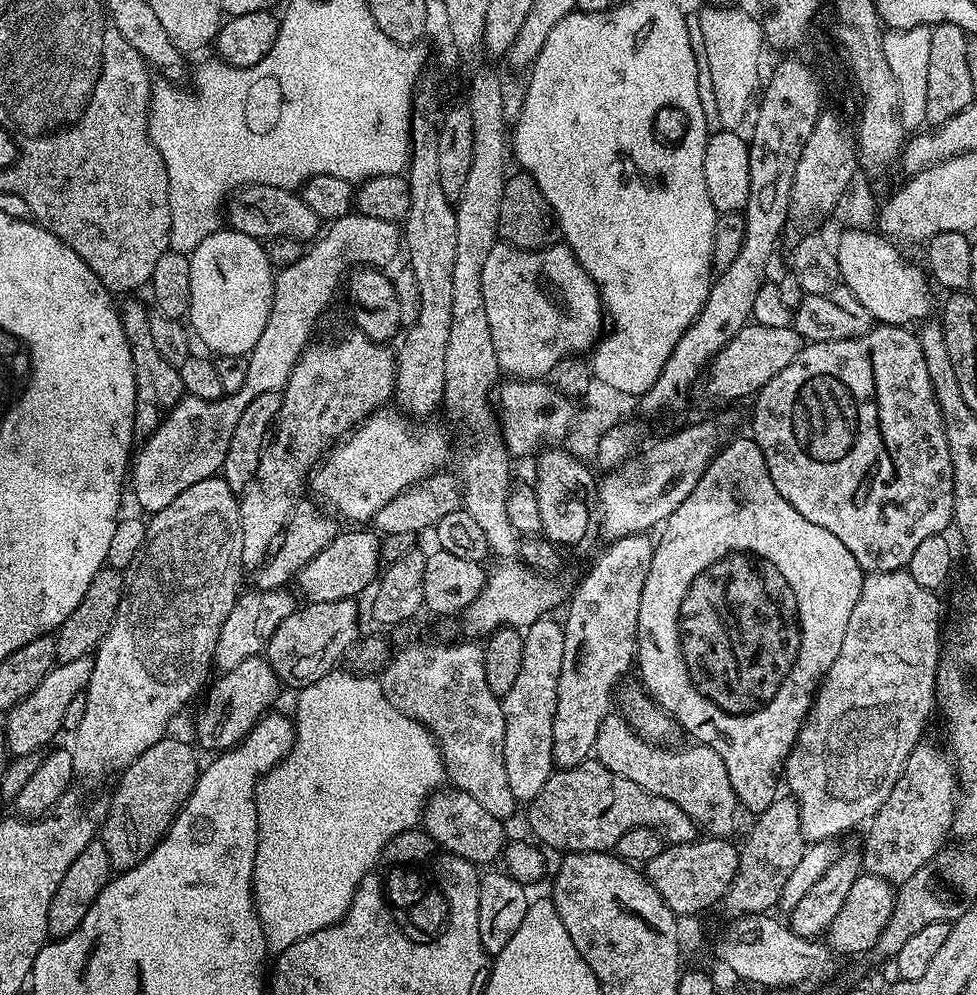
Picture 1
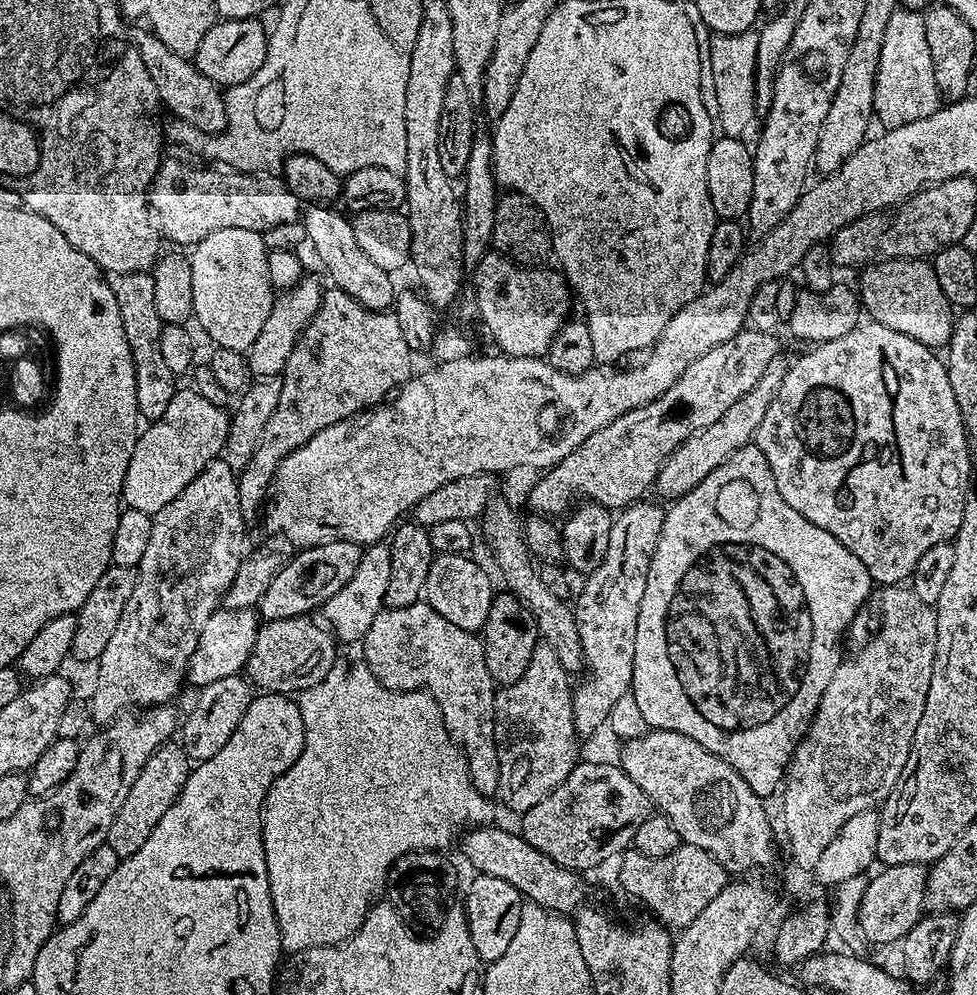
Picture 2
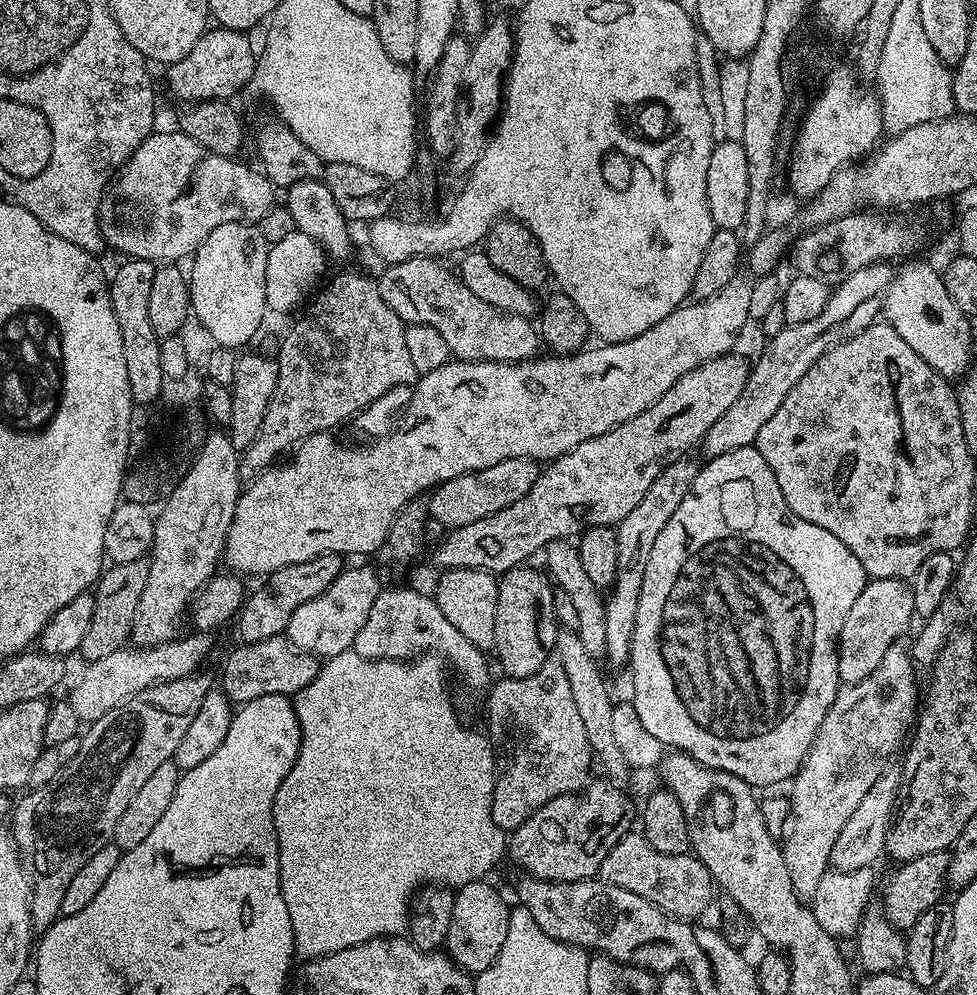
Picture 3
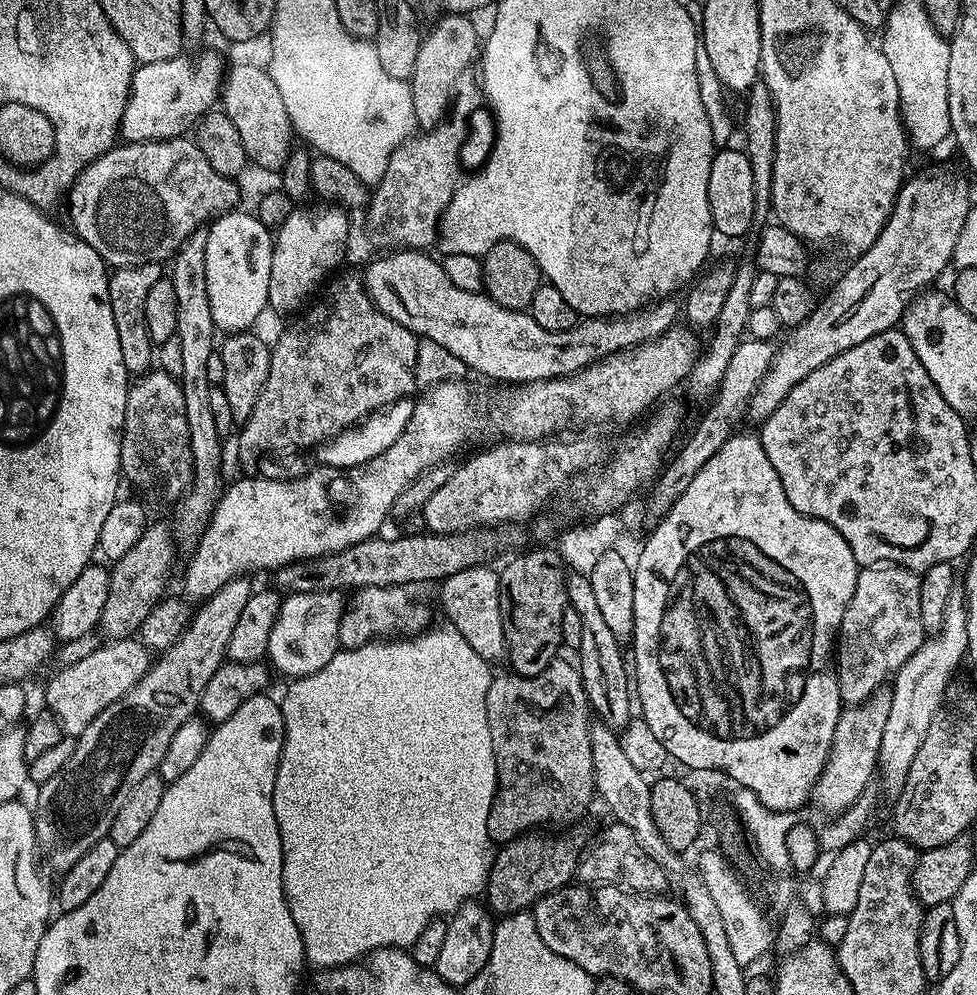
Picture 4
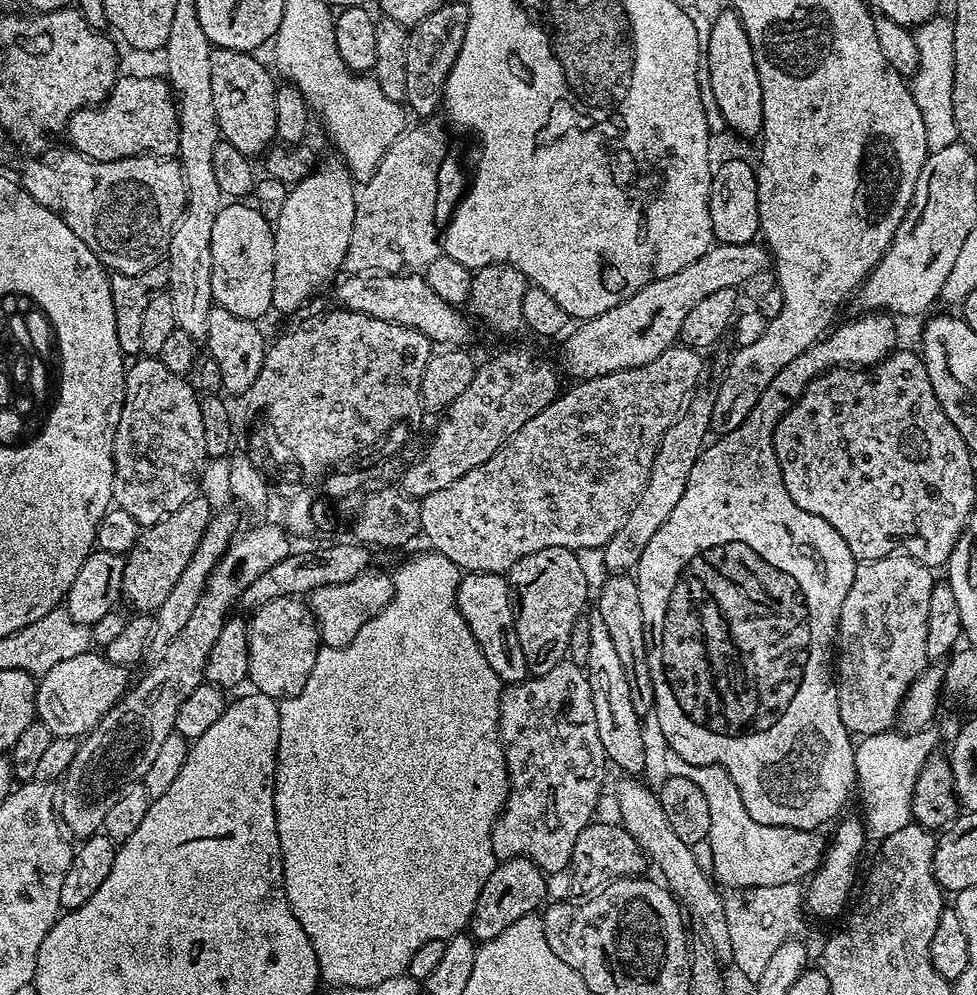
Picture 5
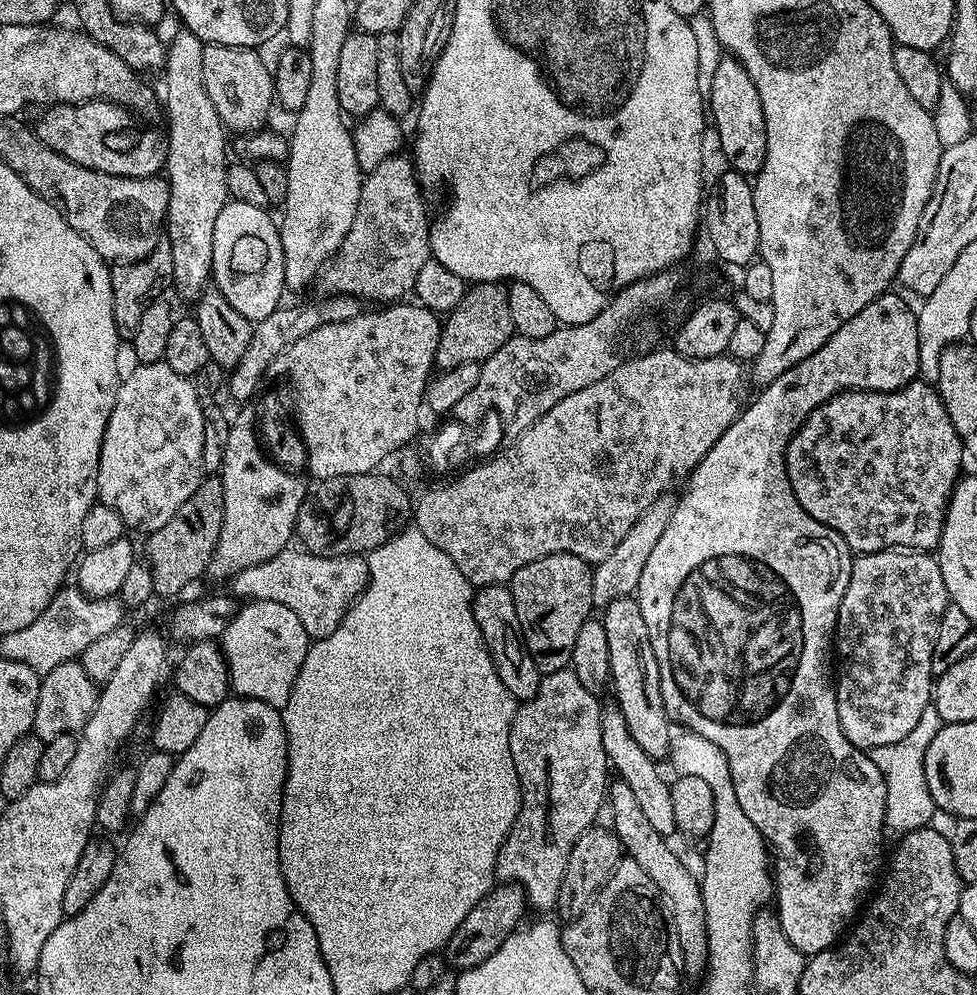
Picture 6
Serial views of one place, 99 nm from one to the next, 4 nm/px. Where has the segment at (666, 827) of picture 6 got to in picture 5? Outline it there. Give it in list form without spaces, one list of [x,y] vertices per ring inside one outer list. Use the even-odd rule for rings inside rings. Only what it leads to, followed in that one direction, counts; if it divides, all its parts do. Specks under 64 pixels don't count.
[[[598,614],[588,616],[590,626],[590,651],[582,665],[588,673],[590,694],[594,698],[594,722],[598,722],[598,739],[602,742],[607,763],[617,764],[624,774],[640,774],[644,768],[644,728],[642,717],[630,702],[630,682],[626,682],[626,670],[618,659],[614,641],[606,631],[606,622]]]

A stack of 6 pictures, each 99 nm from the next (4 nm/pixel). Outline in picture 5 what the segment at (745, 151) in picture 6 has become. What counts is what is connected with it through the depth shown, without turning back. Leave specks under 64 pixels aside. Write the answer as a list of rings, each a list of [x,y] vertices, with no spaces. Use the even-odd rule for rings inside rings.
[[[723,10],[712,21],[710,36],[706,39],[706,57],[709,60],[711,89],[727,127],[740,136],[759,137],[764,127],[762,82],[758,82],[758,66],[750,38],[746,38],[746,30],[736,12]]]

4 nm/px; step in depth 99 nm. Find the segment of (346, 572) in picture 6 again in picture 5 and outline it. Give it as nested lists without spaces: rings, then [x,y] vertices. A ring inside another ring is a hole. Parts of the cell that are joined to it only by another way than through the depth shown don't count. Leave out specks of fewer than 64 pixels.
[[[369,570],[360,572],[358,578],[342,582],[338,586],[322,586],[310,593],[310,607],[316,615],[316,625],[320,628],[320,639],[323,647],[341,648],[346,646],[362,630],[370,618],[374,618],[382,609],[393,603],[392,578],[386,571]]]

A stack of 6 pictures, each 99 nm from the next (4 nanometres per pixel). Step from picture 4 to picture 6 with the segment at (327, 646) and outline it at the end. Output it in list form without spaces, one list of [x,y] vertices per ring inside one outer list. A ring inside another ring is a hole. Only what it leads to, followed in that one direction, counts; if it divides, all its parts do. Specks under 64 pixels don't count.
[[[253,600],[238,610],[218,643],[228,662],[231,691],[283,709],[298,678],[298,670],[302,670],[310,643],[306,630],[302,630],[302,622],[298,622],[298,614],[294,614],[290,606],[282,606],[282,602]]]

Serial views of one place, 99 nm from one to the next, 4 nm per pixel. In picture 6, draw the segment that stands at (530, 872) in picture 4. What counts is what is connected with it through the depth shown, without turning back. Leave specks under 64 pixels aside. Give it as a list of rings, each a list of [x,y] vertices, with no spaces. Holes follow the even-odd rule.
[[[507,882],[497,883],[488,891],[486,898],[482,898],[482,902],[478,902],[478,906],[474,906],[474,910],[466,914],[466,922],[462,922],[458,930],[454,930],[446,949],[447,963],[451,967],[453,964],[456,970],[463,970],[476,968],[486,962],[486,958],[490,958],[490,954],[494,954],[494,950],[498,950],[498,946],[506,942],[509,934],[517,931],[521,923],[519,920],[524,916],[524,908],[526,909],[526,897],[523,886]]]

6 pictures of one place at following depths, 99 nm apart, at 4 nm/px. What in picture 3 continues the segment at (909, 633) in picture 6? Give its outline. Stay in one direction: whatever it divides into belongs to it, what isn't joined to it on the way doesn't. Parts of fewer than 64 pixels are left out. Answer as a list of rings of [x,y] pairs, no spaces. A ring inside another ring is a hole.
[[[894,578],[869,579],[854,606],[850,606],[846,622],[842,622],[840,643],[836,650],[841,685],[857,684],[869,676],[878,662],[882,662],[886,650],[890,650],[890,646],[901,639],[900,635],[907,630],[908,623],[915,616],[911,583]]]

